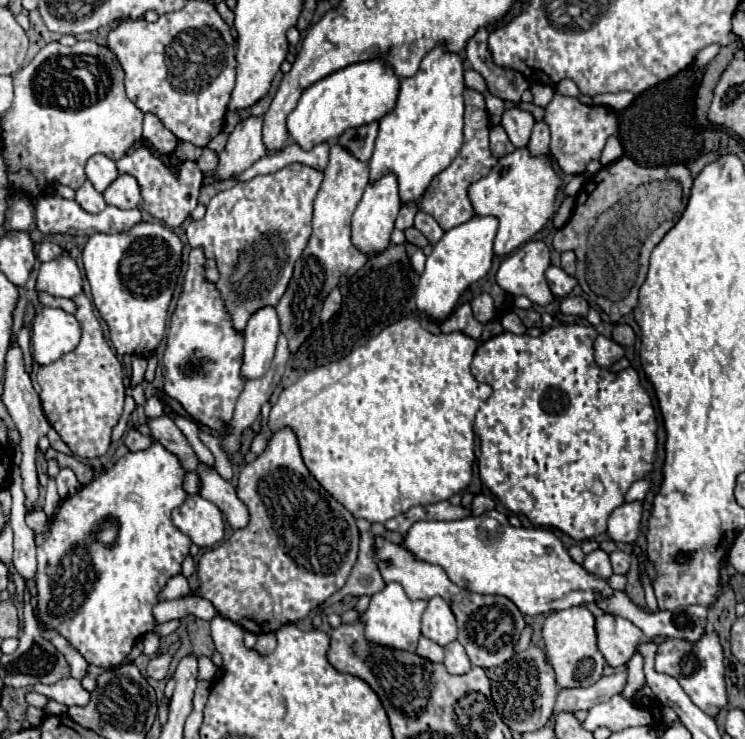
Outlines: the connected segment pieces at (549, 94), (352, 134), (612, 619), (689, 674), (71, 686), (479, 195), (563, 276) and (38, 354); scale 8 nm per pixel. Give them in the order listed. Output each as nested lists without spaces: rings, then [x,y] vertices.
[[[535,85],[535,87],[531,87],[531,93],[533,93],[533,97],[535,97],[533,103],[539,105],[539,107],[545,107],[545,105],[553,99],[555,89],[549,87],[549,85]]]
[[[367,123],[355,129],[347,129],[345,133],[341,133],[337,137],[337,143],[347,149],[351,155],[355,155],[359,161],[369,161],[371,153],[373,153],[373,145],[375,145],[375,137],[377,137],[377,127],[379,123]]]
[[[599,615],[595,619],[597,647],[611,667],[623,667],[635,653],[637,643],[643,639],[641,629],[635,629],[631,621],[615,615]]]
[[[705,633],[699,641],[689,643],[683,639],[663,641],[657,649],[655,671],[667,673],[679,681],[683,691],[691,697],[691,701],[703,709],[709,717],[717,717],[717,713],[727,705],[727,689],[725,689],[725,667],[723,667],[723,649],[717,633]]]
[[[63,679],[55,685],[35,685],[35,691],[45,695],[47,699],[53,699],[57,703],[63,703],[67,707],[71,705],[87,705],[89,701],[89,693],[81,687],[79,679]]]
[[[517,149],[499,159],[491,173],[469,187],[469,201],[475,215],[491,215],[499,221],[493,253],[505,257],[527,243],[555,213],[555,197],[561,189],[559,175],[551,169],[549,155],[531,157],[527,149]]]
[[[551,265],[551,267],[547,269],[545,277],[547,277],[549,287],[551,287],[551,291],[553,291],[555,297],[567,297],[567,295],[573,291],[573,287],[577,285],[575,277],[567,275],[561,267],[555,267],[555,265]]]
[[[43,307],[33,323],[33,359],[49,365],[73,351],[81,341],[81,325],[75,315],[63,309]]]

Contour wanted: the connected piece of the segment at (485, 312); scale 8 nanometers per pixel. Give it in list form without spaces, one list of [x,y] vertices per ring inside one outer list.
[[[489,293],[477,295],[471,301],[471,309],[473,309],[473,315],[479,323],[487,323],[495,317],[495,303],[493,303],[493,297]]]

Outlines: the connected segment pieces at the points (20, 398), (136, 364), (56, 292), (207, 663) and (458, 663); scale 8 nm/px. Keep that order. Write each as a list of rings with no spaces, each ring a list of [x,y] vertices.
[[[13,343],[13,347],[7,351],[7,373],[5,373],[5,391],[3,391],[3,403],[9,409],[9,415],[17,427],[17,431],[21,433],[21,443],[19,449],[23,453],[21,463],[19,463],[19,471],[21,471],[21,479],[23,479],[23,493],[25,493],[25,509],[27,513],[31,513],[35,509],[35,503],[39,499],[39,481],[37,481],[37,469],[35,469],[35,453],[37,453],[37,441],[41,437],[47,435],[47,431],[51,429],[47,417],[43,415],[41,403],[39,403],[39,395],[31,385],[31,379],[25,371],[23,365],[23,355],[17,343]]]
[[[134,355],[132,357],[132,377],[130,387],[136,387],[144,382],[144,375],[147,369],[147,359]]]
[[[69,253],[41,263],[37,275],[37,293],[49,293],[53,297],[73,299],[83,291],[83,279],[77,263],[69,257]]]
[[[199,657],[197,663],[199,663],[199,675],[197,675],[197,679],[199,681],[213,681],[217,667],[211,663],[211,659],[209,657]]]
[[[451,641],[445,647],[445,667],[451,675],[463,675],[471,669],[471,661],[459,641]]]

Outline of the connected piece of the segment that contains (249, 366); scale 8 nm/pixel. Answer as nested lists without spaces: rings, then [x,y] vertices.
[[[263,307],[251,315],[245,329],[245,355],[241,377],[245,381],[259,379],[267,373],[271,357],[275,353],[275,343],[279,337],[279,319],[275,307]]]

